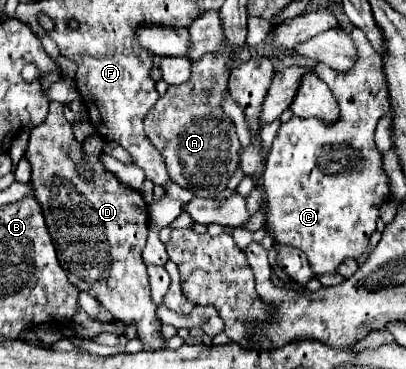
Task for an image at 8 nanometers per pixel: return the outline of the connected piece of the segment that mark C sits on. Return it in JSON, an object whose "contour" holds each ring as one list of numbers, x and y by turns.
{"contour":[[352,29,354,43,360,43,360,55,354,67,348,73,334,71,326,63,316,63,314,73,332,89,340,115,336,123,324,123,322,119,300,119,292,117,290,121,282,123,272,151,266,159,264,169,264,189,268,199,268,229,284,247,296,247,306,253,314,275,332,273,336,267,348,257,360,257,368,247,368,237,376,229,378,211,382,201,390,199,390,183,384,171,382,151,374,143,374,131,380,117,390,111,388,103,388,85,382,71,380,55,368,45,368,39,360,29]]}

